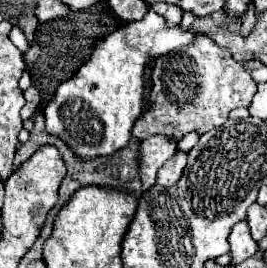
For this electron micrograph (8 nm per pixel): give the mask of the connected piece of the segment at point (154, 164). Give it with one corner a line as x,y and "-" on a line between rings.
154,135
140,143
140,175
144,189
154,185
158,169
176,153
176,149
178,141
164,135

